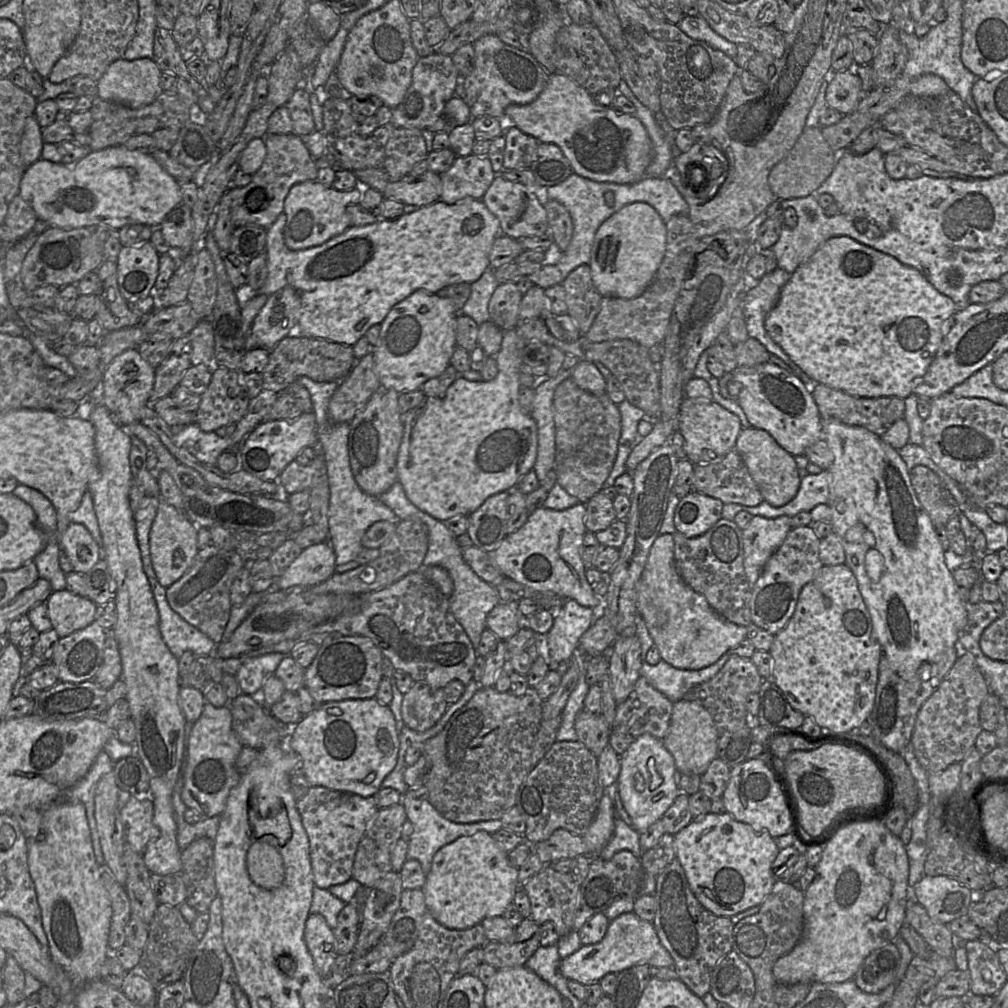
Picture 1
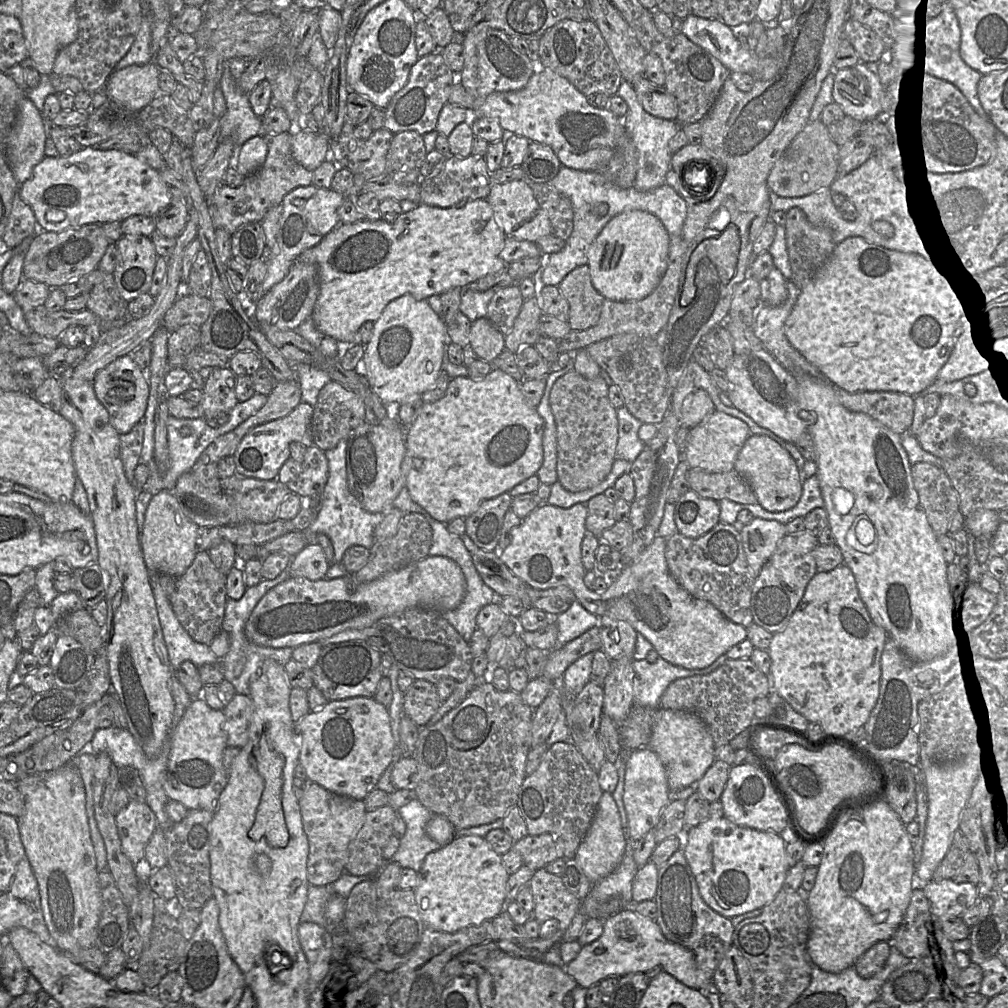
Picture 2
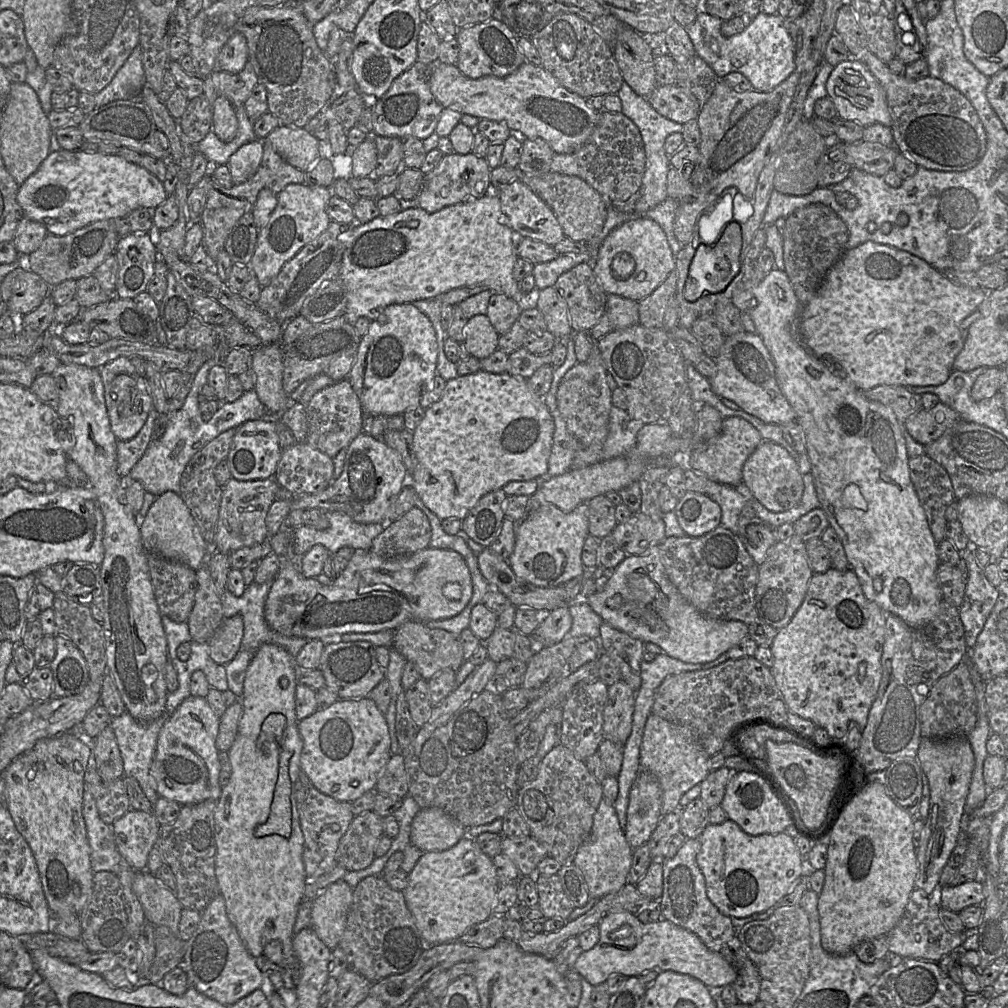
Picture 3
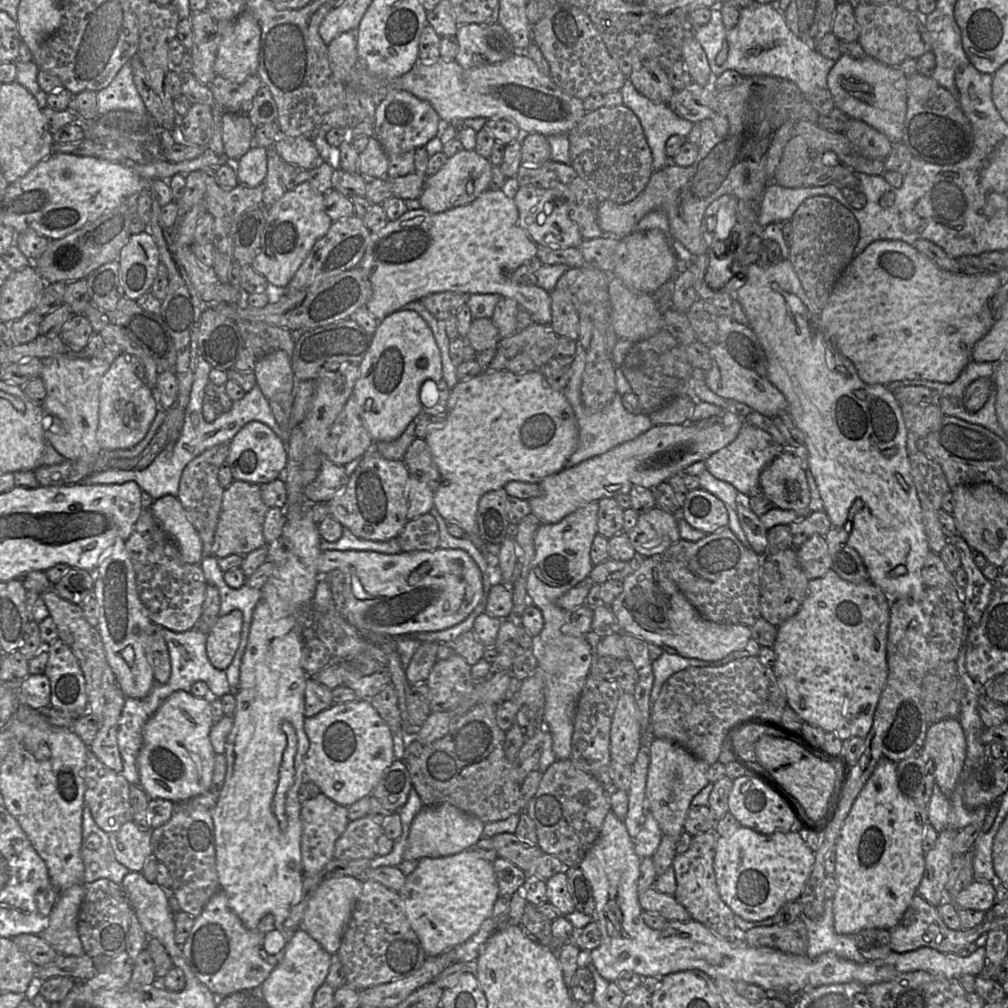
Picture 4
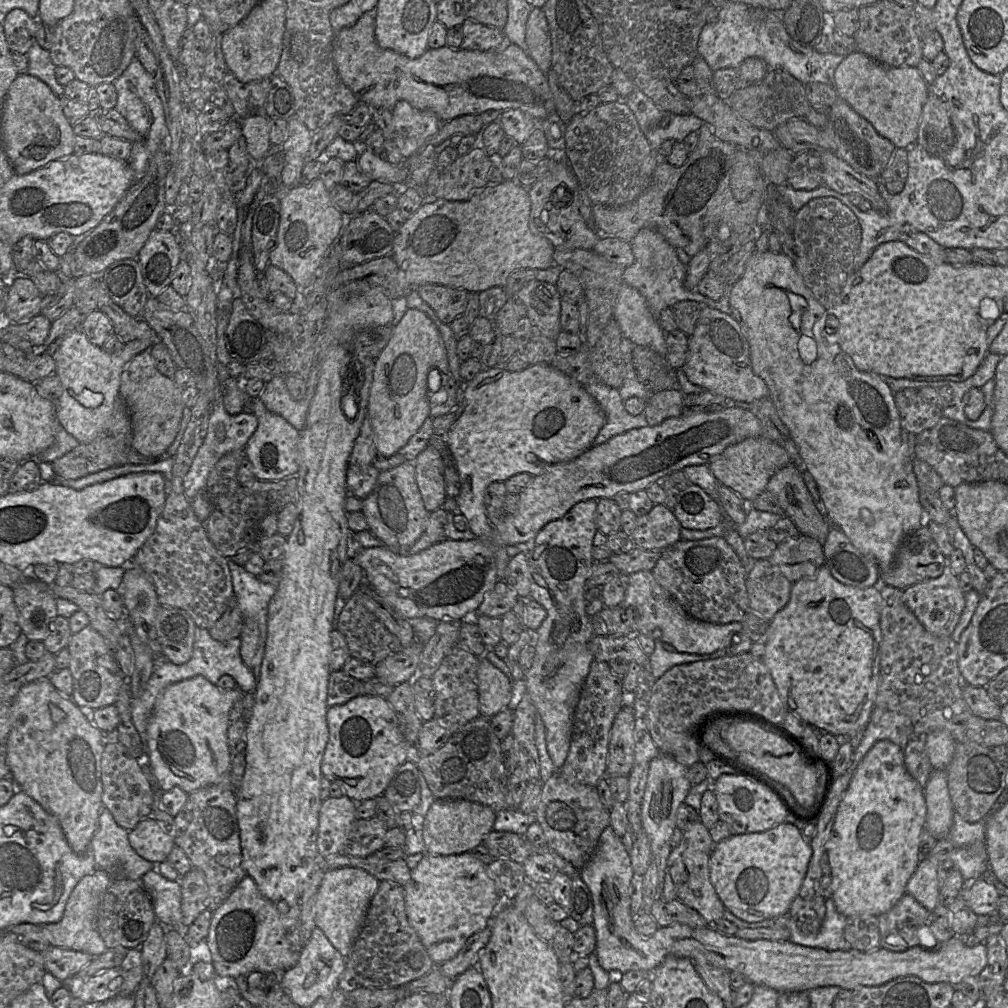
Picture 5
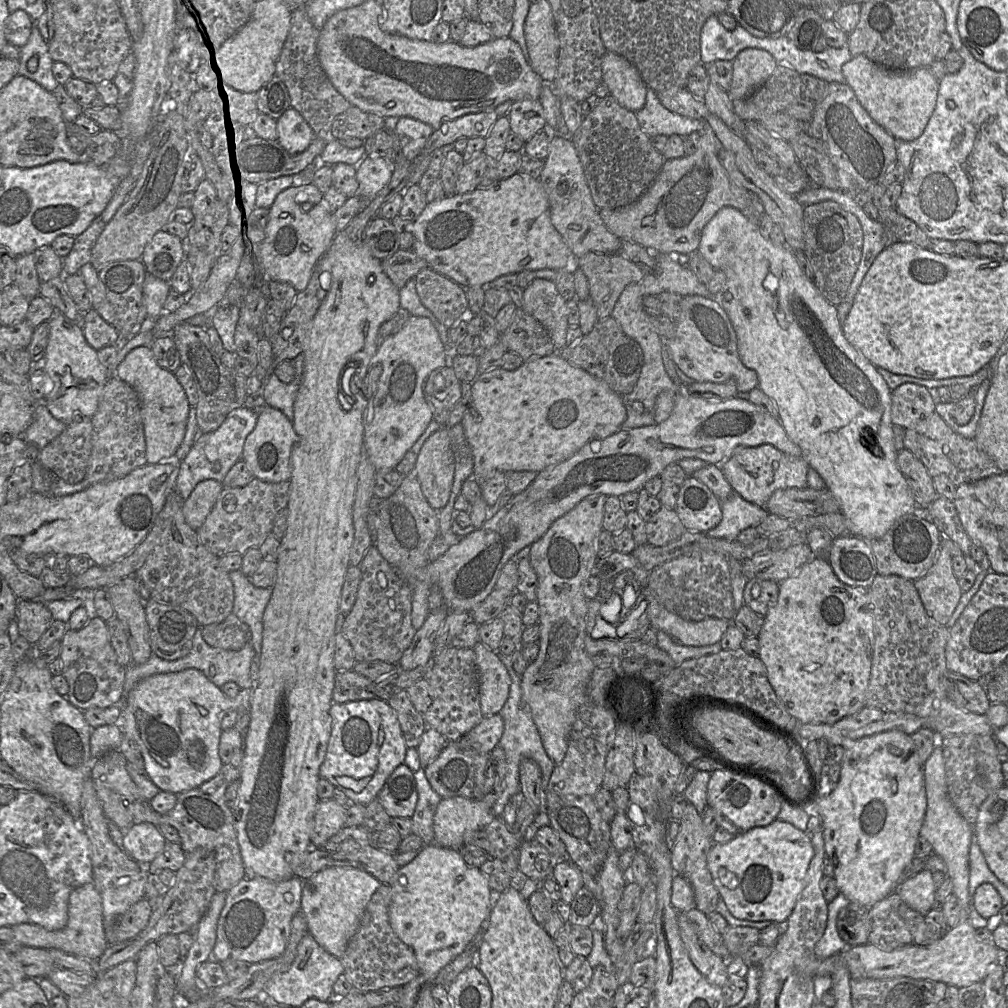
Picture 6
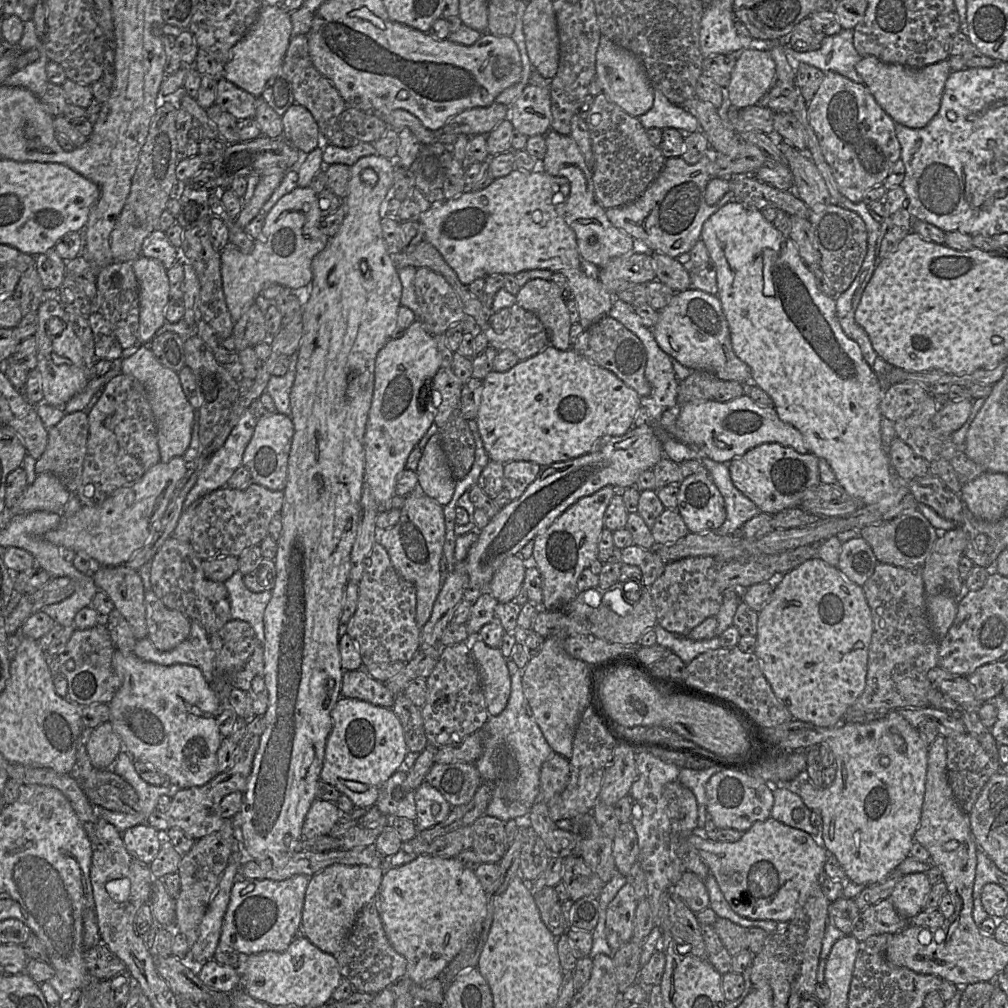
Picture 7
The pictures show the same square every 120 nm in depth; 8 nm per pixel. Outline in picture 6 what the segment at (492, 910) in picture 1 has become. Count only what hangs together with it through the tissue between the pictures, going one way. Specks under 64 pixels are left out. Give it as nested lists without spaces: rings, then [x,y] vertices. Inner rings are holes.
[[[437,844],[424,846],[406,866],[400,867],[390,884],[392,898],[389,922],[397,937],[409,946],[416,957],[419,974],[433,983],[439,971],[465,951],[478,937],[482,923],[492,911],[492,892],[479,868],[468,866],[458,850]]]

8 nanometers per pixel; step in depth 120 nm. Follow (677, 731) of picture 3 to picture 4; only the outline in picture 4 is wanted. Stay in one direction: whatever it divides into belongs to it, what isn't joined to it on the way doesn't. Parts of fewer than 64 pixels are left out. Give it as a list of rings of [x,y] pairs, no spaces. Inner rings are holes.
[[[661,738],[651,740],[649,757],[645,787],[646,811],[652,813],[663,835],[679,837],[685,831],[684,821],[693,797],[710,783],[707,779],[709,765],[680,745]]]

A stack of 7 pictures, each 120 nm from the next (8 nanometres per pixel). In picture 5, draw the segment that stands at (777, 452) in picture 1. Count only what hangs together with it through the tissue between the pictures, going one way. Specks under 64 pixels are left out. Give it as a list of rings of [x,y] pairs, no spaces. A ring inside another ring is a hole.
[[[790,464],[777,471],[770,478],[766,491],[776,497],[786,516],[792,519],[801,535],[814,538],[821,544],[825,542],[832,525],[826,518],[823,506],[817,506],[814,502],[799,468]]]

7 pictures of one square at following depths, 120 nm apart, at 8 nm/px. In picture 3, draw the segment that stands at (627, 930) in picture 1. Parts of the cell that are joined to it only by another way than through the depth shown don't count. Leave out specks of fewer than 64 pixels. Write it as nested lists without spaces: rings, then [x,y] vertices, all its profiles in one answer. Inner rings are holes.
[[[623,911],[607,914],[598,927],[599,941],[592,949],[581,953],[573,967],[592,986],[605,983],[611,974],[638,977],[650,970],[687,974],[708,988],[723,987],[736,979],[735,969],[720,952],[711,951],[696,934],[669,920],[662,918],[643,924],[636,915]]]

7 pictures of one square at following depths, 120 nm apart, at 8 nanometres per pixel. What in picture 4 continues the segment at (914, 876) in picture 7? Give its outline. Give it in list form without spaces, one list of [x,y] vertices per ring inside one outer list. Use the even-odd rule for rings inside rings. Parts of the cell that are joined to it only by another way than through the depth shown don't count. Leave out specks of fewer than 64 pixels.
[[[946,828],[939,832],[934,847],[925,854],[925,870],[917,894],[935,907],[946,900],[945,884],[953,859],[952,845],[958,831]]]

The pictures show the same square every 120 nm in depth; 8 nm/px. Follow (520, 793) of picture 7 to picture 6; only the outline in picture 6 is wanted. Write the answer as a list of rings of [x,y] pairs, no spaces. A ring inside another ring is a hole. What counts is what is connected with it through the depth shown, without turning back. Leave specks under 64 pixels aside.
[[[499,650],[493,651],[506,667],[511,679],[508,699],[499,712],[504,722],[504,731],[498,745],[504,750],[506,754],[507,772],[504,780],[504,789],[491,809],[495,817],[501,817],[503,810],[511,797],[521,791],[519,782],[519,764],[523,758],[530,758],[534,760],[540,767],[542,773],[542,787],[545,792],[550,780],[550,776],[556,764],[547,755],[542,745],[538,729],[532,718],[530,706],[525,700],[520,687],[521,676],[519,676],[514,671],[510,656],[503,655]]]

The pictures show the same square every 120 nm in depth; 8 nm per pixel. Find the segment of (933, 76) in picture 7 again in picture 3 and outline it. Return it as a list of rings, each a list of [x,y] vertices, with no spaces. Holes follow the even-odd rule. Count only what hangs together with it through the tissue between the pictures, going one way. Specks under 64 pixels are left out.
[[[846,60],[835,66],[827,80],[826,89],[839,118],[857,122],[864,127],[879,123],[892,128],[892,116],[885,93],[860,60]]]

